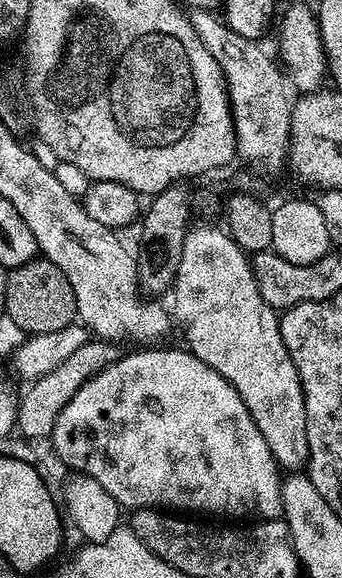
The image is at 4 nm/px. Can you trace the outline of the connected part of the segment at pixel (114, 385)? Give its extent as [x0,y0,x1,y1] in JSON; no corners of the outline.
[51,348,282,520]

